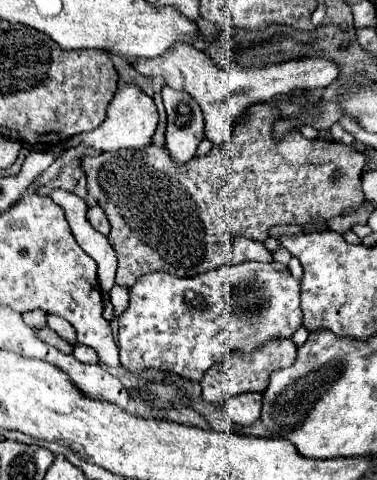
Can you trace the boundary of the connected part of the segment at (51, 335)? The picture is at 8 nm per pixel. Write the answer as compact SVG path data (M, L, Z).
M32 327L32 331L36 331L36 335L38 335L40 341L44 339L48 345L54 345L56 349L60 349L60 351L64 351L64 353L70 353L70 351L72 351L72 345L66 343L64 339L60 339L50 327Z

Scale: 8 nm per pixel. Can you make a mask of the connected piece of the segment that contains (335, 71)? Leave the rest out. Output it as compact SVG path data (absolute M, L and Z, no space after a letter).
M176 49L176 53L170 53L168 57L156 57L152 61L136 61L134 67L148 77L164 77L166 85L178 91L190 93L202 107L204 119L206 119L206 139L210 139L214 145L224 145L228 137L232 135L234 121L240 113L244 113L254 103L266 103L270 97L278 93L292 93L296 89L324 89L334 79L338 79L340 69L330 59L318 59L308 57L300 61L288 61L278 65L268 65L262 69L256 67L218 67L206 53L198 49Z

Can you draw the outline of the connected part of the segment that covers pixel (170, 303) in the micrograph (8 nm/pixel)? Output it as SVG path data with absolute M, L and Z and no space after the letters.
M244 263L224 265L218 271L204 273L200 277L172 277L168 273L148 273L136 281L130 289L130 307L118 319L118 347L120 363L130 371L142 371L146 367L178 373L192 381L202 381L202 375L214 365L228 359L236 349L252 351L268 339L292 337L303 325L300 308L300 281L293 278L287 266L280 263Z

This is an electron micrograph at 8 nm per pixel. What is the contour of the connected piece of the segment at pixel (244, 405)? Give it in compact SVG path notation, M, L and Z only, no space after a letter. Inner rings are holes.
M240 393L222 405L222 415L234 423L250 423L260 417L262 393Z

